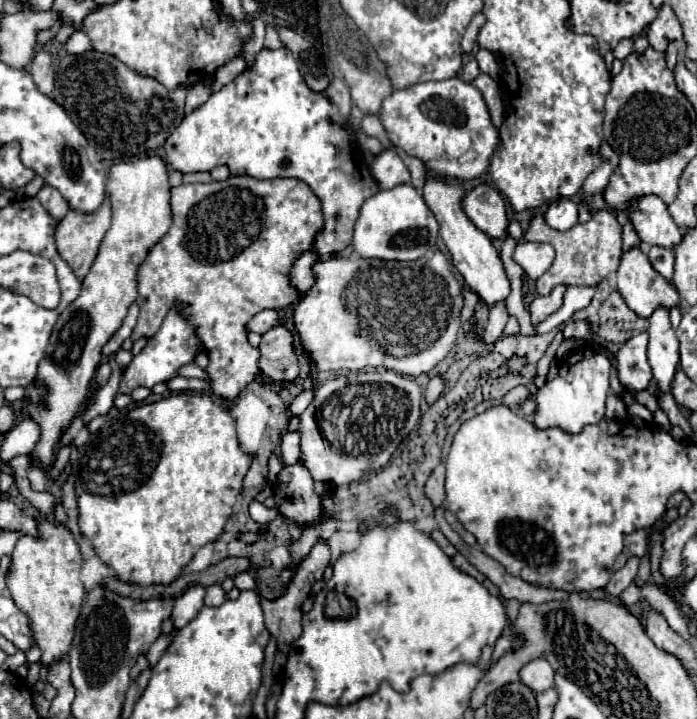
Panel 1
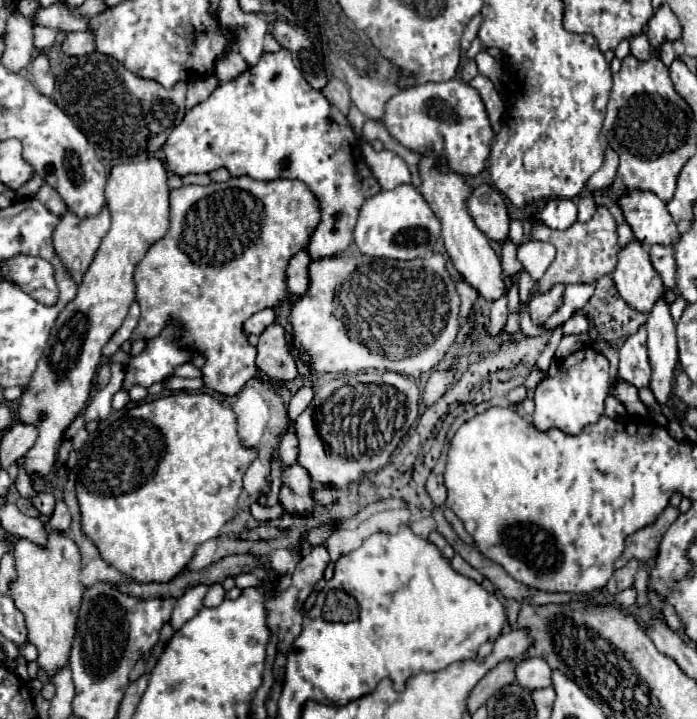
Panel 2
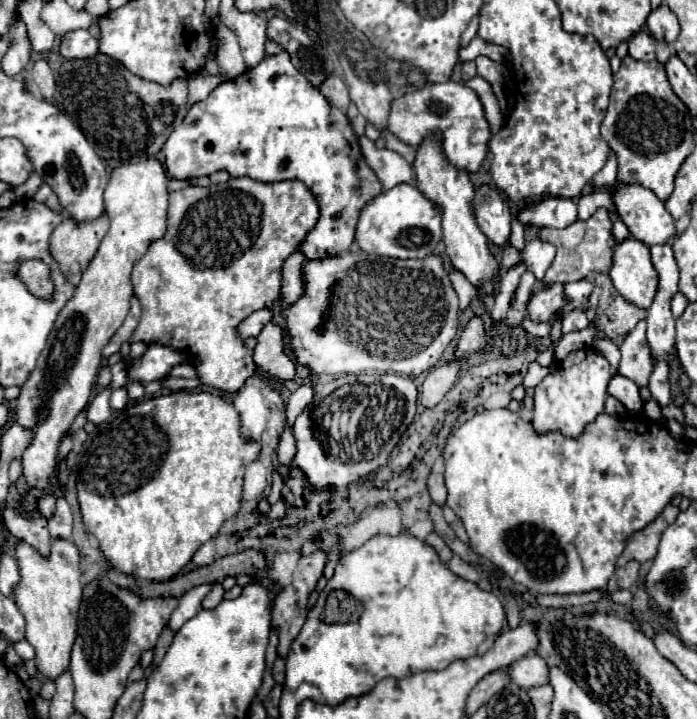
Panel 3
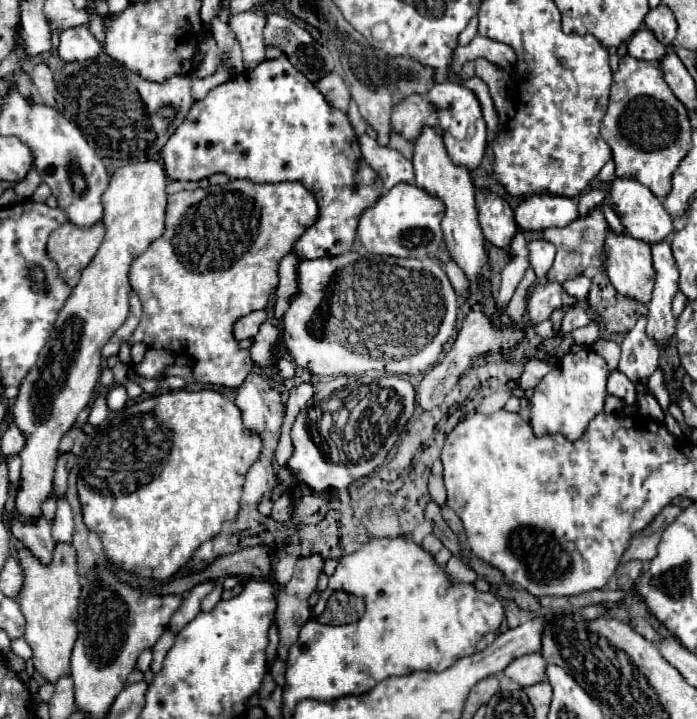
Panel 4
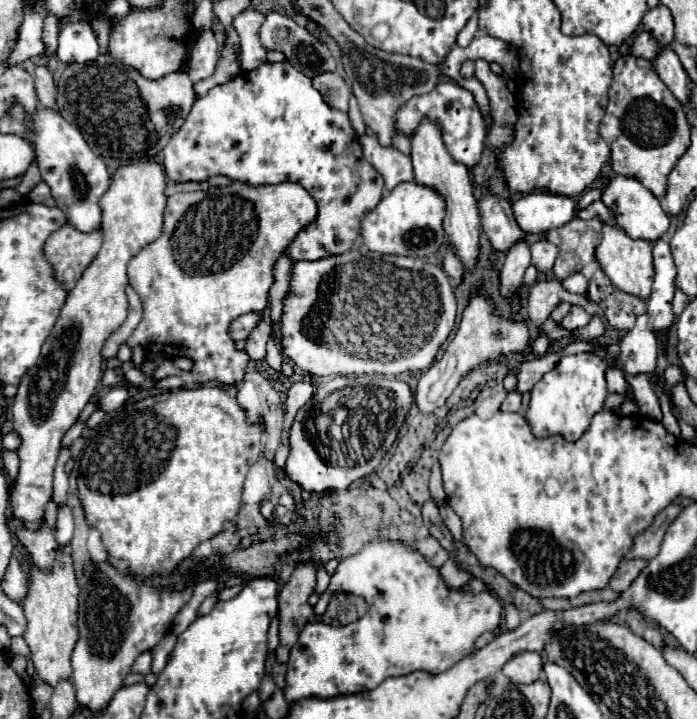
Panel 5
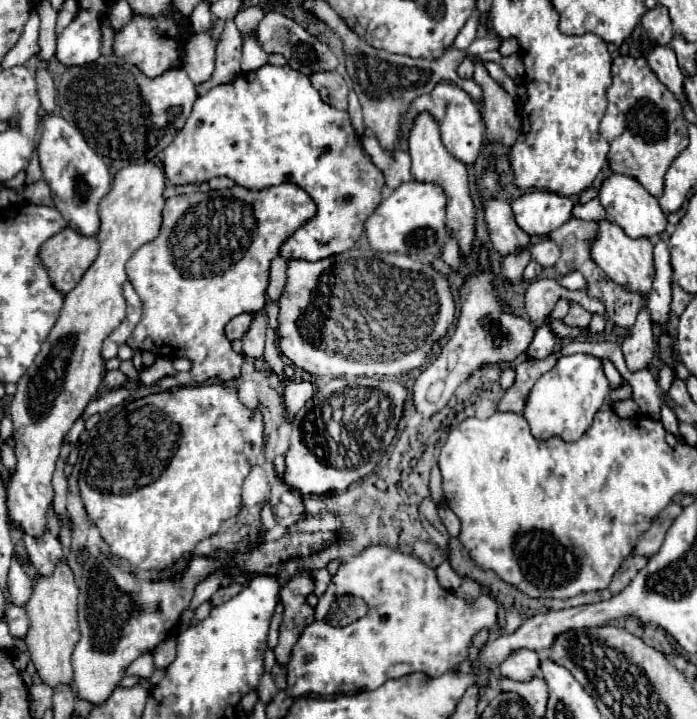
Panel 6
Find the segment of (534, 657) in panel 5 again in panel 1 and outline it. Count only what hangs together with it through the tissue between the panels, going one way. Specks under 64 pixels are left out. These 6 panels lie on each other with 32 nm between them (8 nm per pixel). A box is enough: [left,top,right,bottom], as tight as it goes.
[520,658,554,694]

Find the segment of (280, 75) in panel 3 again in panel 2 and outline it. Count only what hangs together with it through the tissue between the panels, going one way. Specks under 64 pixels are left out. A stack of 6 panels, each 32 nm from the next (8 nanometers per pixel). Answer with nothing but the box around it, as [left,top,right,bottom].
[164,48,380,260]

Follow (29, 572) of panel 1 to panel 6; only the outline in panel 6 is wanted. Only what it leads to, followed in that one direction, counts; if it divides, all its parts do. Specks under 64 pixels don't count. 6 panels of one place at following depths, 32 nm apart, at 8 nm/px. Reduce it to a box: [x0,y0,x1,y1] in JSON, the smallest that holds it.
[24,558,80,688]

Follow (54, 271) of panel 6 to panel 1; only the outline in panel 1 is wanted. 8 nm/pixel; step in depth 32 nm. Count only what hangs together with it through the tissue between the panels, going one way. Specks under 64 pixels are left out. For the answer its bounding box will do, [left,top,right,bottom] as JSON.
[56,196,112,280]

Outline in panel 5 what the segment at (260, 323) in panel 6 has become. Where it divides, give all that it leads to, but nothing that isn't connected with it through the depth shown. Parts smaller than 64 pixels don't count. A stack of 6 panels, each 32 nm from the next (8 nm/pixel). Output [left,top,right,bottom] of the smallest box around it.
[246,320,274,362]

